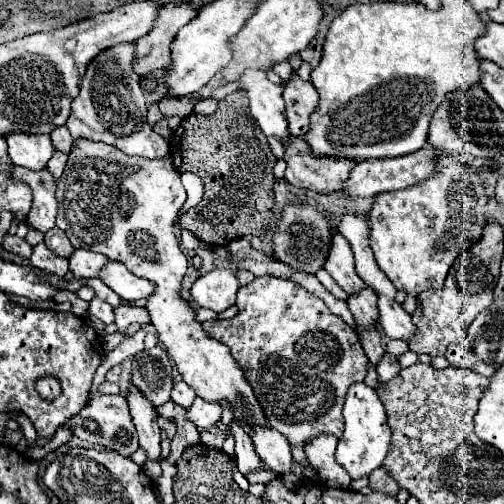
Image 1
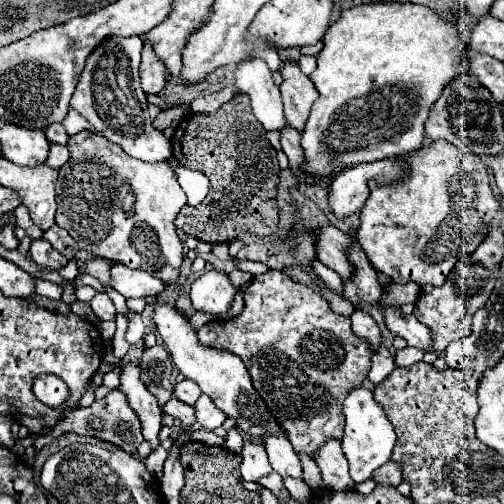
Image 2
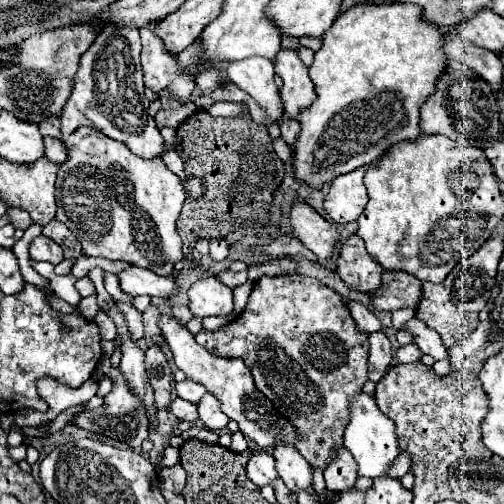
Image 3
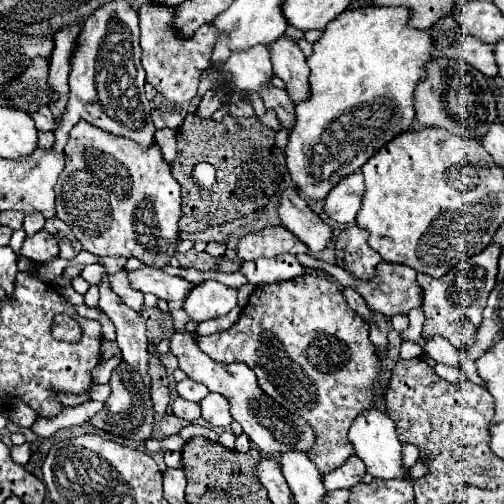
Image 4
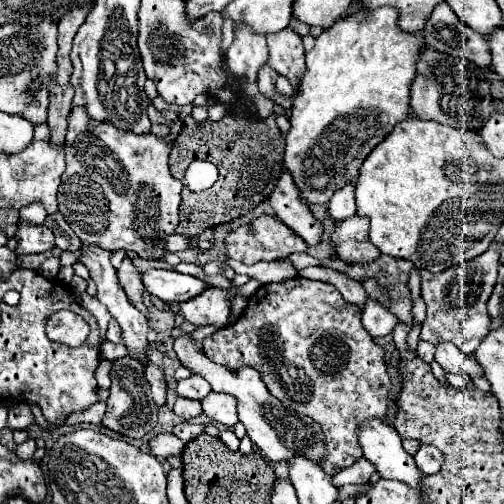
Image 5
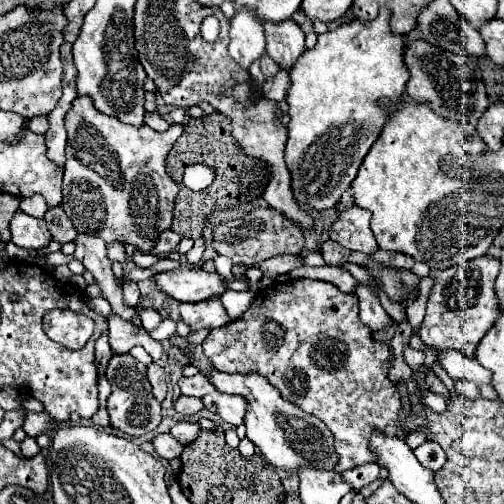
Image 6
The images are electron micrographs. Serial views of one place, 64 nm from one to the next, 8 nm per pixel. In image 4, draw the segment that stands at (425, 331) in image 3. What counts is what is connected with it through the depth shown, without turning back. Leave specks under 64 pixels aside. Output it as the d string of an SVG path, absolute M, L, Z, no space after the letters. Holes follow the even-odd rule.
M440 336L426 338L424 340L424 352L426 352L426 356L434 358L436 362L450 364L450 366L460 366L460 356L456 356L458 350Z

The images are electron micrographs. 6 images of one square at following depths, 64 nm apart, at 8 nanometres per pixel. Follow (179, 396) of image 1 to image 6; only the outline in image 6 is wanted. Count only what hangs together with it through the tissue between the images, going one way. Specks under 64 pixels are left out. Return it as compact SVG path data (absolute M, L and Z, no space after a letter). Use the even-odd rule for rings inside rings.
M198 372L192 378L180 378L178 380L178 386L180 386L180 392L184 396L194 396L194 398L204 398L206 394L214 392L210 380L202 372Z

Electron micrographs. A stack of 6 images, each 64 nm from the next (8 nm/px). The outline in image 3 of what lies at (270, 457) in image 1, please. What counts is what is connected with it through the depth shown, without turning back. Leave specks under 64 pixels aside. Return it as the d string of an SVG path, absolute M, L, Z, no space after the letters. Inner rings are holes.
M276 444L272 448L272 456L276 460L276 472L292 492L306 490L308 494L314 494L310 464L296 452L294 446Z

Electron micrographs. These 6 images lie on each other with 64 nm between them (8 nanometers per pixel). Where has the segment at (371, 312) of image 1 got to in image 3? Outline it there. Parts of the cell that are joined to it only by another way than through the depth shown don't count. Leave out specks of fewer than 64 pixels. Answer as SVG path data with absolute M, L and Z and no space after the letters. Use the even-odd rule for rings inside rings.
M356 234L342 244L336 266L336 274L348 290L372 294L382 284L382 268L368 256L364 242Z

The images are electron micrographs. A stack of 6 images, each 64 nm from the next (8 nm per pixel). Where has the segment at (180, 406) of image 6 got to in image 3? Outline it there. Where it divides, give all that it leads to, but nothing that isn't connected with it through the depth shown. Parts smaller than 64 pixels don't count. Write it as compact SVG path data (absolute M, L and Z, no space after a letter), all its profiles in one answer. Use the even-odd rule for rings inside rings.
M176 398L176 400L170 404L170 412L172 412L178 420L186 420L186 422L198 420L198 416L196 416L196 406L194 406L194 404L188 404L188 402L182 400L182 398Z

